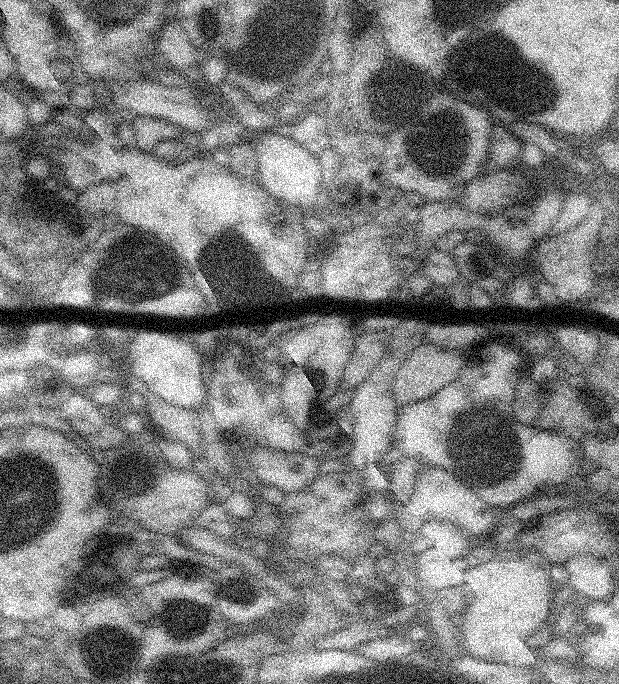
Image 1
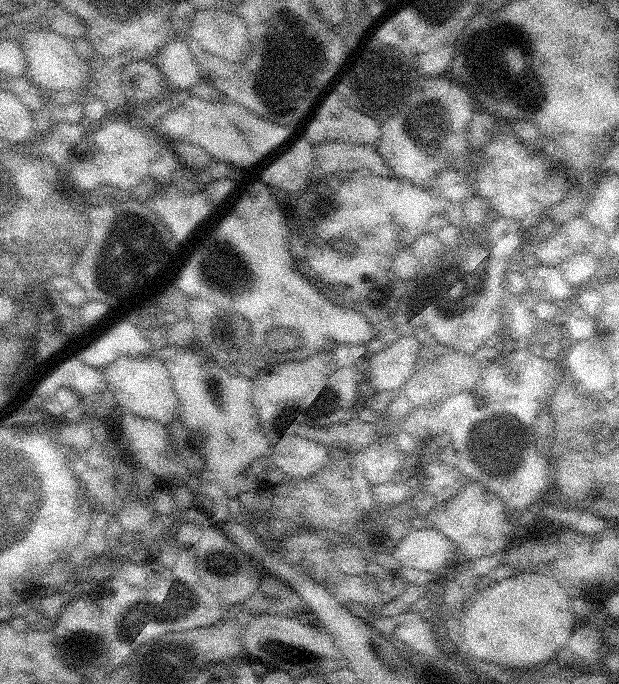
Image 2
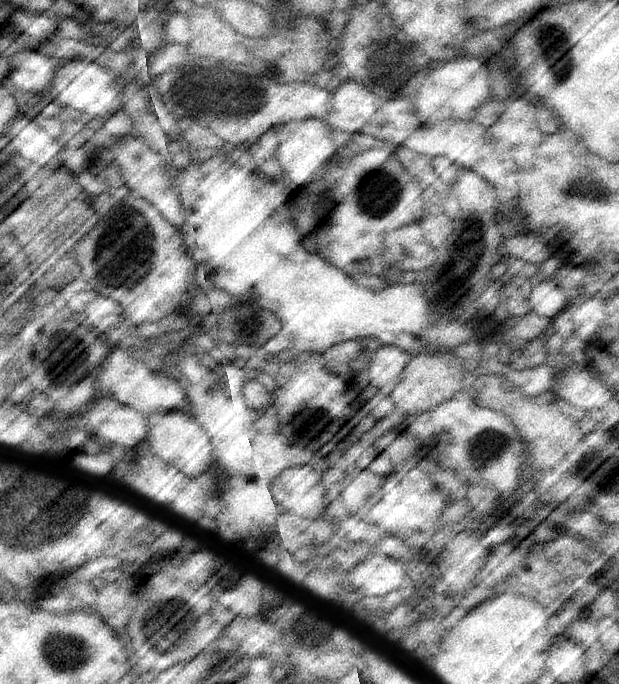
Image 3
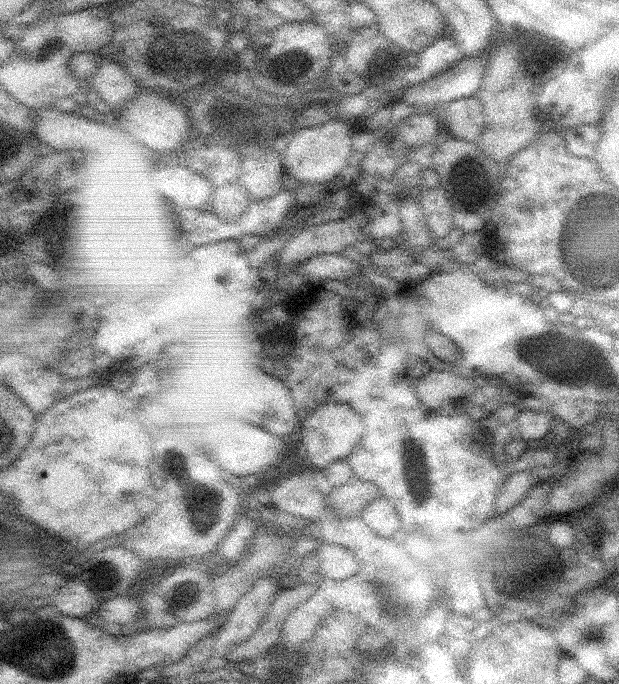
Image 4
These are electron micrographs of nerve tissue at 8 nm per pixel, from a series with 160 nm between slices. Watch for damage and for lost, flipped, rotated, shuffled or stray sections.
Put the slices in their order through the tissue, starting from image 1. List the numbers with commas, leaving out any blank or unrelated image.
1, 2, 3, 4

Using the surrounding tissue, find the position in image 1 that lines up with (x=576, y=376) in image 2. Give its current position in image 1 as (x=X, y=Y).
(x=565, y=360)

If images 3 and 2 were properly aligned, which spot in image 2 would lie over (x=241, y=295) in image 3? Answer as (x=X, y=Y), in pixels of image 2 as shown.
(x=224, y=294)

